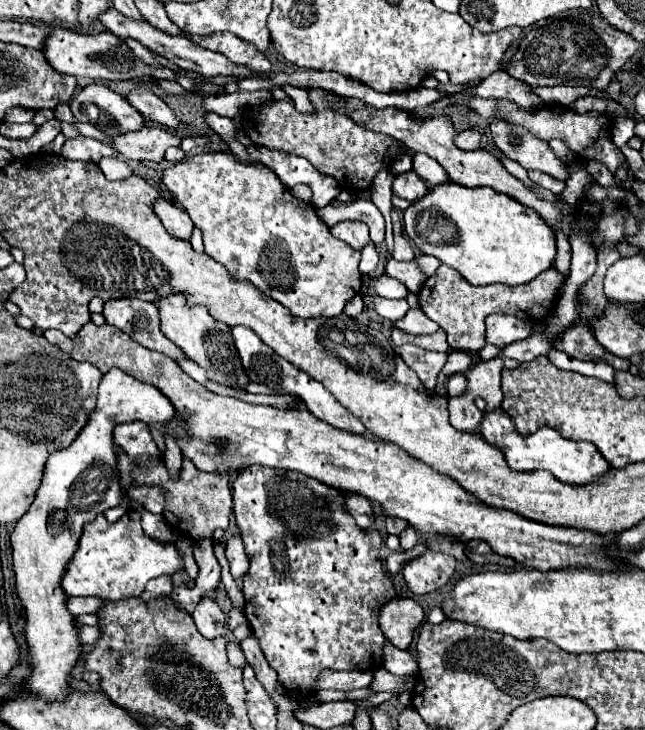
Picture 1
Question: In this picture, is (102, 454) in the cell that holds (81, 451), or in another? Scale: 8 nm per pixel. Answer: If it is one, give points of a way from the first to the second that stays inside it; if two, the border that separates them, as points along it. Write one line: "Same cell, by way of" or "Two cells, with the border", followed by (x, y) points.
Same cell, by way of (91, 452)

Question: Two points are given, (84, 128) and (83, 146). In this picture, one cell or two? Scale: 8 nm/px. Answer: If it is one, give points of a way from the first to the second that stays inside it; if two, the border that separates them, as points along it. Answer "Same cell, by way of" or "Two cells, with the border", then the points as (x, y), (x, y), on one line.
Two cells, with the border (81, 136), (96, 139), (96, 141), (100, 141), (100, 143), (104, 143), (104, 145), (111, 145)

